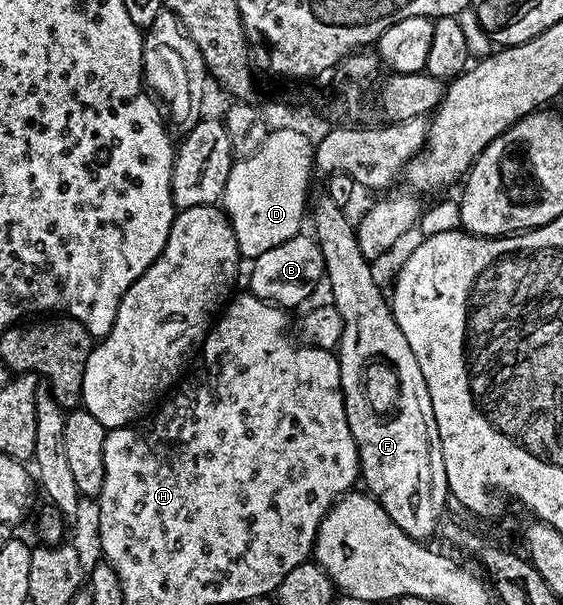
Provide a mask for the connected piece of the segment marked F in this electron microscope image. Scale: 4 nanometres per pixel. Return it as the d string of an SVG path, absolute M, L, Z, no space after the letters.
M325 193L319 194L315 203L313 200L312 215L313 211L312 234L318 240L320 251L324 253L324 279L327 284L330 282L330 295L334 298L331 299L332 306L338 310L344 321L336 354L340 365L344 409L358 450L361 482L366 482L365 490L377 499L388 517L392 517L392 521L396 521L396 525L400 525L400 529L404 529L408 537L430 541L438 522L439 527L443 522L442 510L446 507L446 499L448 503L450 486L448 473L444 469L440 429L436 429L436 413L432 413L432 397L428 397L424 373L420 373L416 353L412 353L404 333L400 333L400 325L396 325L396 317L390 310L387 296L382 296L382 291L374 280L374 271L370 268L373 267L371 260L360 253L358 232L352 219L350 223L347 212Z

